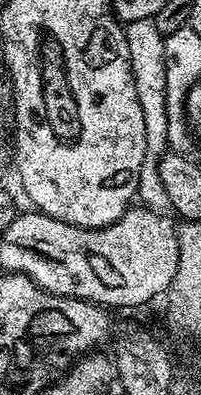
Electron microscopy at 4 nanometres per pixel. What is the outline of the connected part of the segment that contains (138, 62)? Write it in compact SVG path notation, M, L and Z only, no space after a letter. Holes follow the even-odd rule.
M143 18L125 25L127 48L130 51L131 72L134 75L135 92L142 106L145 121L146 156L143 157L139 173L137 199L143 209L160 216L173 217L175 210L170 203L170 196L163 187L162 176L158 173L158 164L168 150L167 115L166 115L166 76L165 76L165 37L160 34L153 19ZM141 201L141 202L140 202Z

